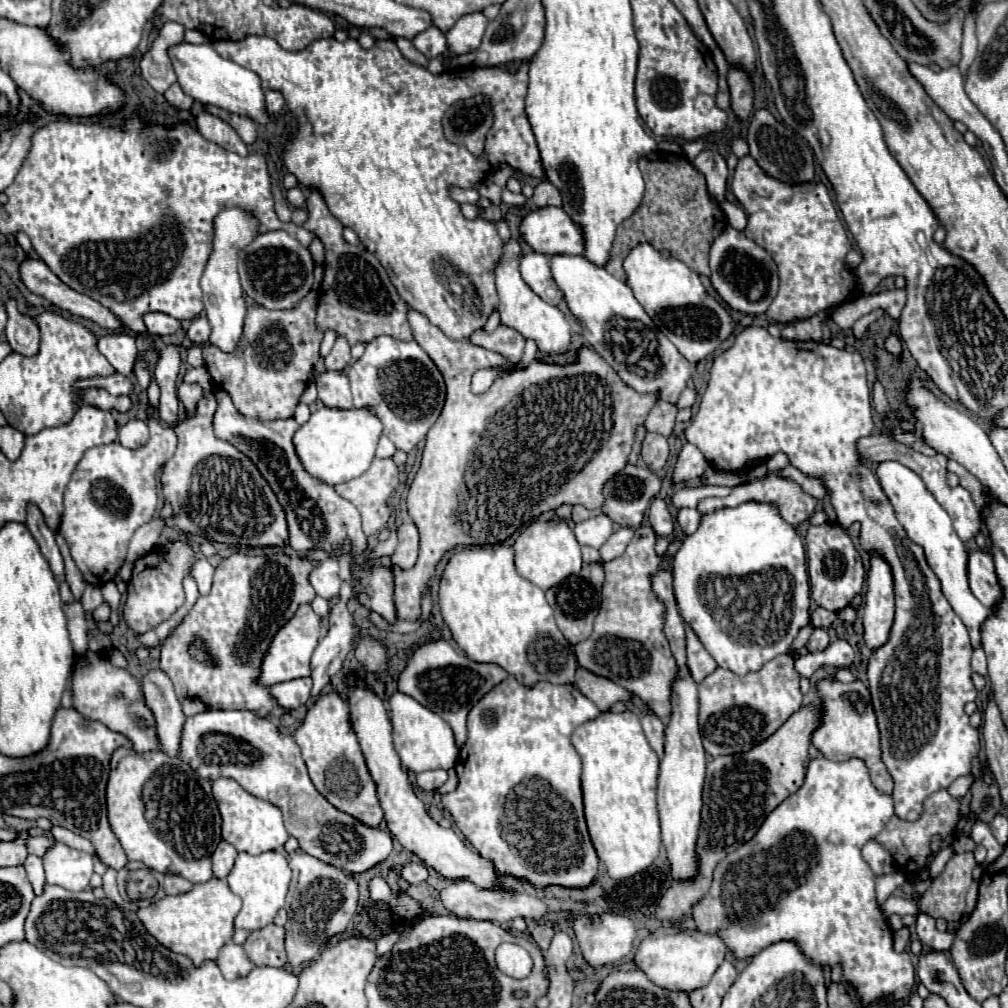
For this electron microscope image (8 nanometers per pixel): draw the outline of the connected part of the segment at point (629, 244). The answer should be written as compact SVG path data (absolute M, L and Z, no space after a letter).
M653 151L639 159L639 169L645 179L645 195L643 203L637 207L635 215L625 219L615 233L615 243L611 249L611 259L605 263L605 269L617 279L625 281L623 269L615 269L621 265L627 253L641 241L653 243L659 251L669 251L675 259L687 263L695 273L709 275L709 245L725 227L727 219L719 205L709 197L705 187L705 177L699 173L689 159L681 155L671 155L665 151Z

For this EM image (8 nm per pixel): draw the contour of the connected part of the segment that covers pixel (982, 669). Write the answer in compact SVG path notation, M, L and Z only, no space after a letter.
M977 647L973 651L973 661L971 661L971 669L979 675L987 675L987 657L985 657L985 651L981 647Z

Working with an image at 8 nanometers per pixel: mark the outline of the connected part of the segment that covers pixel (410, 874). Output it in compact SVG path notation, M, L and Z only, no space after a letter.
M407 863L399 867L399 875L409 883L409 885L417 885L421 881L427 879L427 867L423 863Z

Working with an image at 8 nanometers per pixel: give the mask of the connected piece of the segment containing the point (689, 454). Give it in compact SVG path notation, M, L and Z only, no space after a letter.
M685 443L681 453L679 453L677 465L675 465L675 479L677 481L687 481L687 479L701 477L707 467L709 467L709 463L705 461L703 453L695 445Z

